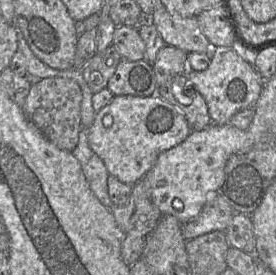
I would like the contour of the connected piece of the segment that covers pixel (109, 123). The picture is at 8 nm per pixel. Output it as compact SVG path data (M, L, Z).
M158 94L149 97L116 95L96 113L93 123L87 129L87 140L89 147L104 162L109 175L122 183L134 185L153 167L162 152L182 143L190 133L191 129L183 113Z

